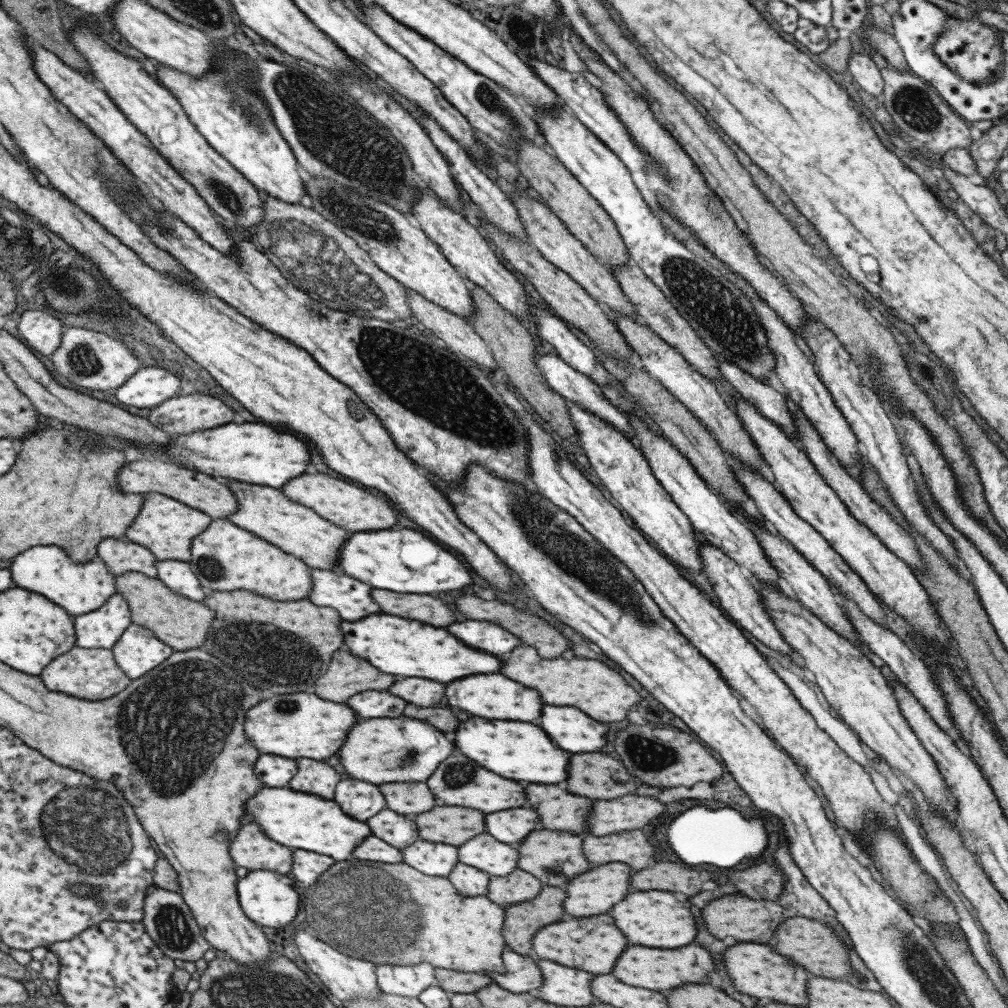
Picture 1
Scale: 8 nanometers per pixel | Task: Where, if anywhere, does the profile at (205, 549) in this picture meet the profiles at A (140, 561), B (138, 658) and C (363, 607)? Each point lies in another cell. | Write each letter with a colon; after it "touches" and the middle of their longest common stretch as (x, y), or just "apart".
A: apart
B: apart
C: touches (311, 583)

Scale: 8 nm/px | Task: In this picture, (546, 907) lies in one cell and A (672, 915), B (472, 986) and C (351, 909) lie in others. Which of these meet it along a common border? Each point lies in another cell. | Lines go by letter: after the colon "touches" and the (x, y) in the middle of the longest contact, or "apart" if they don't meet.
A: apart
B: apart
C: touches (500, 932)

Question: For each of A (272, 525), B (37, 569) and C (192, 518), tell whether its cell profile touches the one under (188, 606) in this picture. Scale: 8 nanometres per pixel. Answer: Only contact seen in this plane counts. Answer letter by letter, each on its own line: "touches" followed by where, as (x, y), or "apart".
A: apart
B: touches (114, 584)
C: apart

